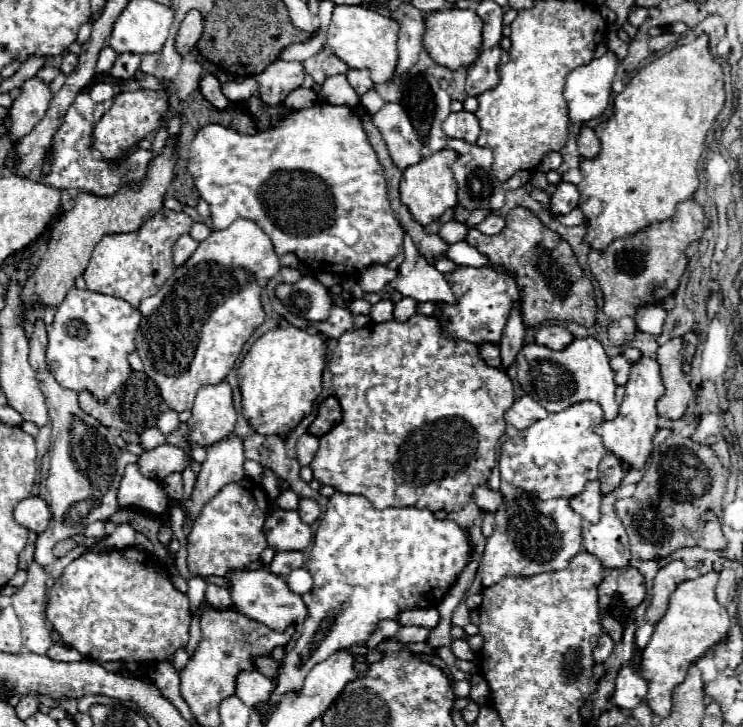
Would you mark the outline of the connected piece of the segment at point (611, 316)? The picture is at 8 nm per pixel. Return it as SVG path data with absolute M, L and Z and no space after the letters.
M687 199L677 205L677 211L671 219L655 223L631 237L615 239L605 251L591 249L589 253L589 267L593 277L599 281L599 287L603 291L603 312L607 315L607 335L609 343L615 347L623 347L631 343L631 339L637 335L635 315L641 307L657 305L667 297L673 297L679 279L687 269L687 255L685 249L701 239L705 229L705 215L699 203L693 199Z

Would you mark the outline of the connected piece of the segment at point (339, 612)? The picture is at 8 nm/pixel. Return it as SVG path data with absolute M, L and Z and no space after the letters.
M335 493L329 499L327 511L319 521L319 529L315 533L315 541L307 561L307 569L313 575L313 589L303 595L309 617L303 623L301 637L283 661L275 695L271 695L271 703L279 703L289 691L299 691L307 673L335 651L365 643L377 629L379 621L395 621L399 613L407 609L429 609L431 599L433 607L437 607L467 565L467 561L469 541L465 531L455 521L439 521L429 509L415 507L387 507L379 511L367 499L363 499L363 495Z

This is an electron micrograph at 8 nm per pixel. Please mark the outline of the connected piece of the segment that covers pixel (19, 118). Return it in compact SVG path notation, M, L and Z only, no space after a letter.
M31 77L21 85L21 95L9 107L9 117L5 123L9 141L13 145L23 135L29 135L33 127L43 119L43 115L49 109L51 99L53 95L49 91L49 85L45 85L37 77Z

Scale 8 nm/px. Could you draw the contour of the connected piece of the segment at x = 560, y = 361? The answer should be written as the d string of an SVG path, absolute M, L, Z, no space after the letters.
M595 337L575 339L563 351L553 351L537 343L525 345L517 355L517 371L517 381L523 391L551 413L563 411L581 401L595 401L601 405L607 421L617 415L619 405L615 401L613 369L609 367L609 357L605 355L603 345Z

